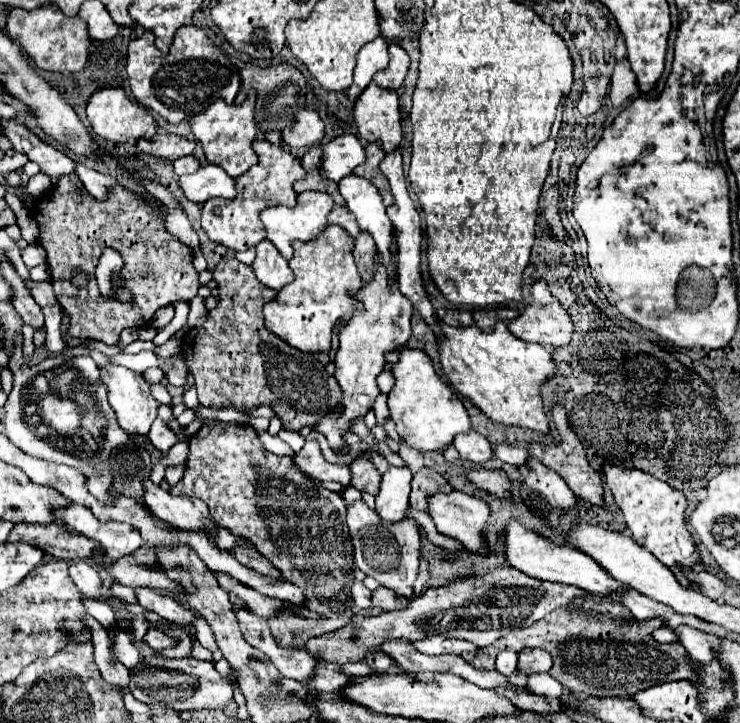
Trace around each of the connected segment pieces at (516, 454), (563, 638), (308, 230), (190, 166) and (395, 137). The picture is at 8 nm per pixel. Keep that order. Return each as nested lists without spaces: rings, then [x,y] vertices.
[[[498,444],[498,446],[494,446],[492,452],[494,452],[494,458],[508,462],[508,464],[514,464],[514,466],[524,464],[526,458],[528,458],[526,448],[516,448],[516,446],[510,446],[510,444]]]
[[[574,600],[568,606],[568,610],[560,608],[528,628],[516,628],[506,636],[498,638],[490,648],[484,648],[482,656],[464,654],[462,658],[466,658],[474,666],[488,668],[488,654],[490,658],[494,658],[502,650],[520,652],[524,648],[542,648],[552,656],[554,678],[562,682],[562,686],[572,690],[572,694],[598,696],[598,698],[604,698],[604,696],[628,698],[638,690],[644,690],[656,684],[694,678],[694,672],[686,664],[688,654],[678,642],[660,644],[652,638],[652,632],[660,626],[658,620],[640,620],[632,624],[632,628],[618,624],[616,616],[626,614],[626,608],[610,600],[600,602],[600,612],[606,614],[606,620],[598,622],[594,618],[574,616],[572,608],[578,608],[582,604],[584,600]]]
[[[302,192],[298,194],[298,204],[294,208],[288,208],[288,206],[270,206],[266,210],[262,210],[260,218],[264,222],[264,228],[266,228],[266,238],[280,250],[280,254],[290,260],[292,256],[292,242],[294,240],[302,240],[302,242],[310,242],[310,240],[316,240],[318,234],[322,234],[322,230],[328,228],[328,214],[330,214],[330,208],[334,208],[334,202],[328,194],[324,192]]]
[[[184,156],[184,158],[178,158],[174,162],[174,172],[178,176],[182,174],[190,174],[190,172],[196,172],[200,168],[200,160],[196,156]]]
[[[370,82],[358,102],[352,106],[352,116],[360,138],[366,142],[380,142],[384,152],[392,152],[402,142],[398,96],[394,90],[378,88]]]

